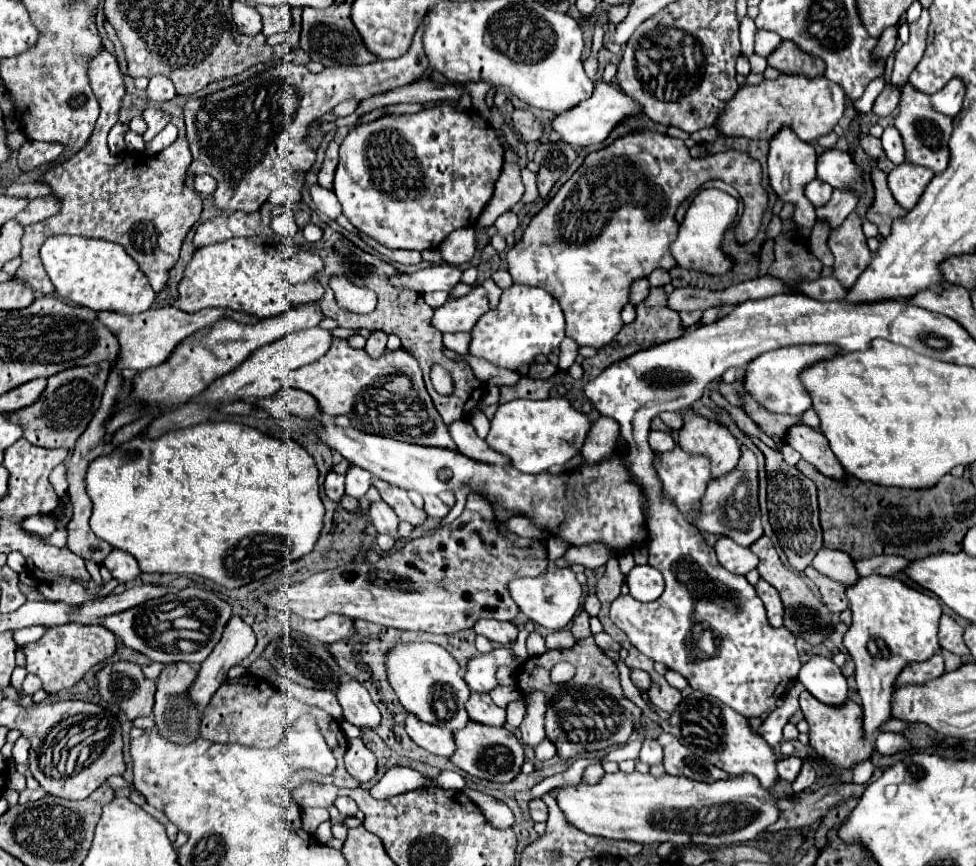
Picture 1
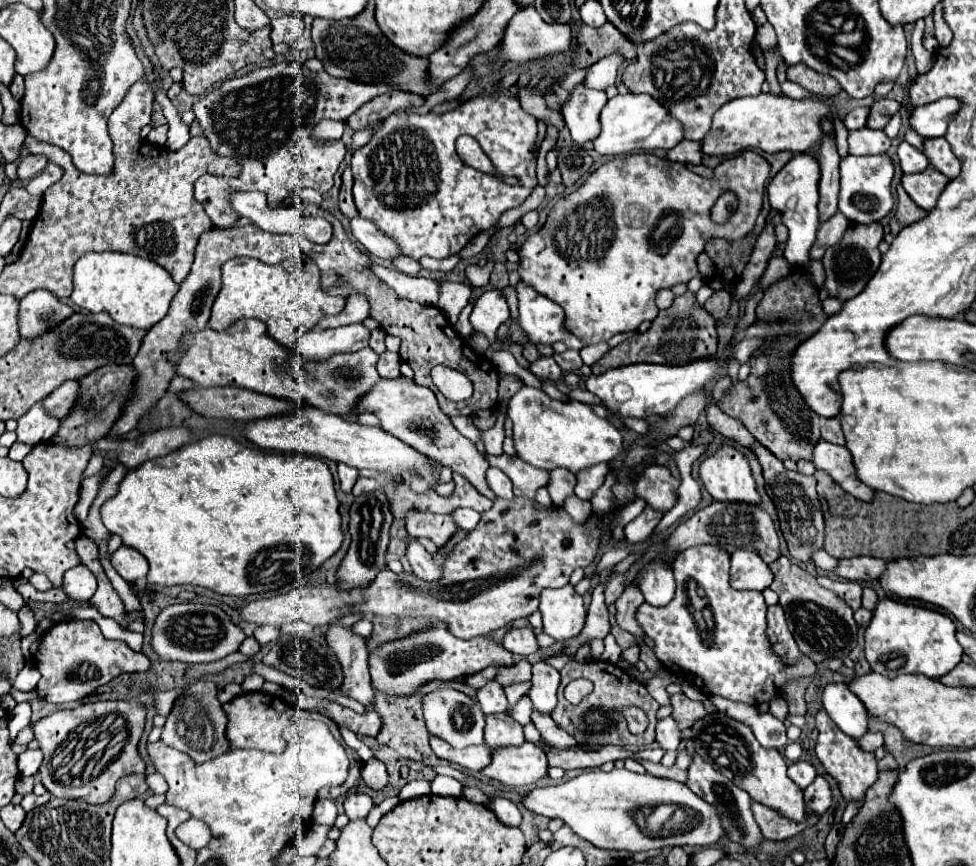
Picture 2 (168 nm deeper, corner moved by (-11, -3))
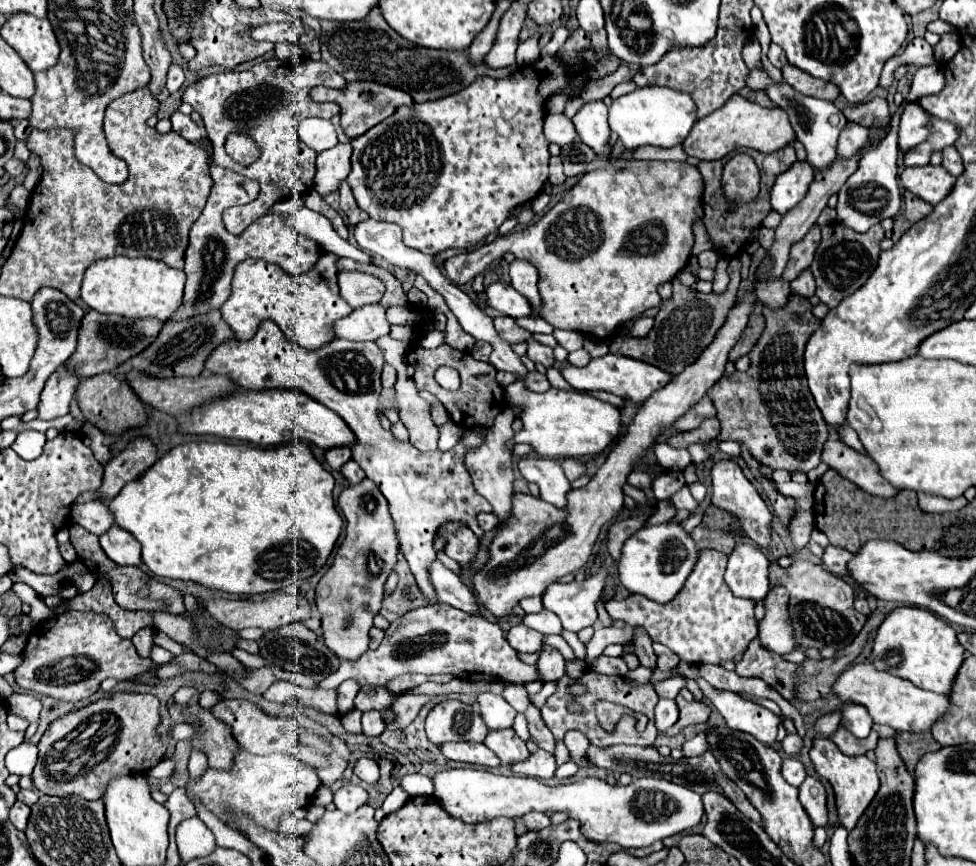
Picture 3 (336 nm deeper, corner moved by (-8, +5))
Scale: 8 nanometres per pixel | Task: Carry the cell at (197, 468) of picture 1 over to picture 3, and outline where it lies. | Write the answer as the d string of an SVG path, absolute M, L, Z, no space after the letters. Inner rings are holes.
M202 440L202 442L186 442L186 444L180 444L180 446L172 448L170 452L166 452L160 460L156 460L156 464L152 464L134 482L128 482L120 490L120 494L108 502L108 510L114 516L114 524L124 528L126 532L130 532L142 544L142 554L144 554L142 560L156 576L192 580L192 582L198 582L198 584L214 588L214 590L250 596L250 594L274 592L274 590L286 588L298 580L310 578L314 572L318 572L326 564L326 560L328 560L328 556L330 556L330 552L332 552L332 548L342 532L342 518L336 512L335 501L332 498L334 487L334 476L314 458L314 454L306 442L294 442L290 446L262 450L262 448L248 446L248 444Z

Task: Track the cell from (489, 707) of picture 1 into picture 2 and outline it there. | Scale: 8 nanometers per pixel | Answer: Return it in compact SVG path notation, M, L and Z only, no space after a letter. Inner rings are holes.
M493 714L487 716L485 726L485 744L491 750L503 748L503 746L521 746L525 742L523 738L523 726L515 722L509 714Z

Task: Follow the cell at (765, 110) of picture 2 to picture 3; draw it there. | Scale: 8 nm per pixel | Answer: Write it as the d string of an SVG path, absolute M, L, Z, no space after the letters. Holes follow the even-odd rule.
M734 94L722 108L698 120L682 146L688 156L694 156L698 160L720 160L722 156L730 154L740 146L754 148L768 154L788 144L794 144L794 140L796 140L796 132L792 130L792 124L784 108L780 106L766 108L766 106L760 106L758 102L742 98L740 94Z

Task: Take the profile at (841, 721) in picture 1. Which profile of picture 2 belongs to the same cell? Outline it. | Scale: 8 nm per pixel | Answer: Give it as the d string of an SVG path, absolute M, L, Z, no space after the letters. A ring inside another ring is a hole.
M821 710L817 714L817 730L819 730L819 738L817 738L817 744L815 744L815 756L823 764L825 772L837 780L839 790L841 790L841 794L847 802L863 802L865 790L871 788L877 780L877 760L875 760L875 756L871 752L863 752L857 746L855 738L849 738L847 734L843 734L825 710Z

